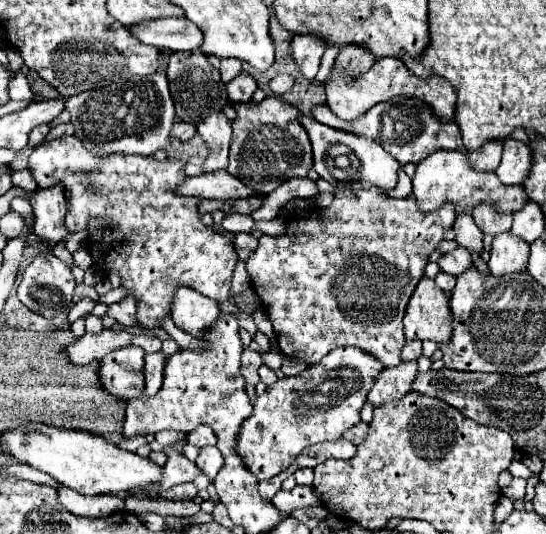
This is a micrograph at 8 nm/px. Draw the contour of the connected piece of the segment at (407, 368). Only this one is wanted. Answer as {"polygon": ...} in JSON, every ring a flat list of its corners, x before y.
{"polygon":[[401,362,395,368,385,368,375,380,373,390,367,396,367,402,373,406,381,406,387,402,395,402,403,398,403,394,413,392,411,384,417,378,417,362]]}

